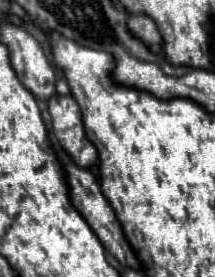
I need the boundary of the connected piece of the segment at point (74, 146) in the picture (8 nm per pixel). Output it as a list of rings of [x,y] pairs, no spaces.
[[[52,94],[48,100],[48,110],[52,116],[52,134],[58,146],[82,168],[90,168],[96,160],[96,148],[86,138],[82,112],[72,94]]]

